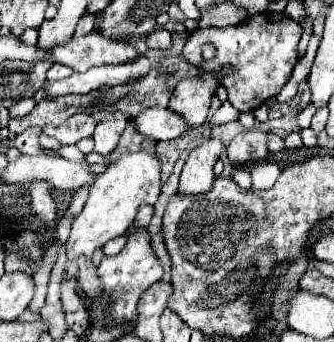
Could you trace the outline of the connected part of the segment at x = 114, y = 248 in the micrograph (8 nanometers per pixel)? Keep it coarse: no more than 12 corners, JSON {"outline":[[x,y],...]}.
{"outline":[[127,234],[109,240],[103,246],[105,256],[119,254],[127,242]]}

